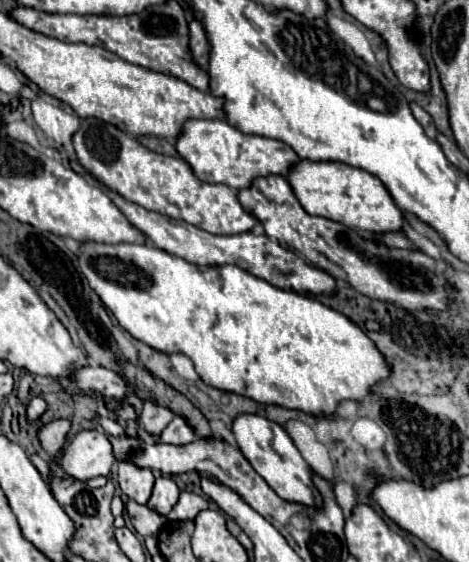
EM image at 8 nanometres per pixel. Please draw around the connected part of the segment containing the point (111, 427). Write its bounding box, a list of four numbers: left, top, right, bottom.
[95,416,123,437]

